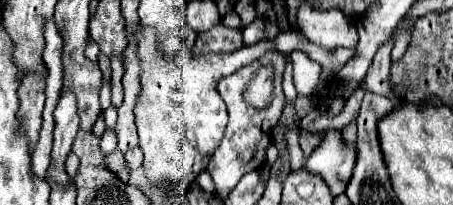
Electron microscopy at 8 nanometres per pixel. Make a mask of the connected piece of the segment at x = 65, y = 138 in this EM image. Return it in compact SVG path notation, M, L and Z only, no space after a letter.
M61 92L59 100L57 100L57 108L53 112L55 118L55 142L53 142L53 166L49 166L51 176L59 182L59 184L67 184L67 174L65 174L65 158L71 152L71 144L75 134L79 132L79 114L77 114L77 100L75 96L71 96L71 92Z

